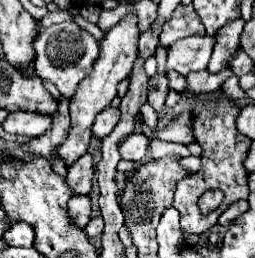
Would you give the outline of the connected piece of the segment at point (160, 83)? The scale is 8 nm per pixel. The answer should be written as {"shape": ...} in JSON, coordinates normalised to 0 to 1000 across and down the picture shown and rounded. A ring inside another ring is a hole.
{"shape":[[[612,287],[580,318],[580,403],[627,442],[643,426],[643,388],[659,357],[659,310],[651,287]]]}

